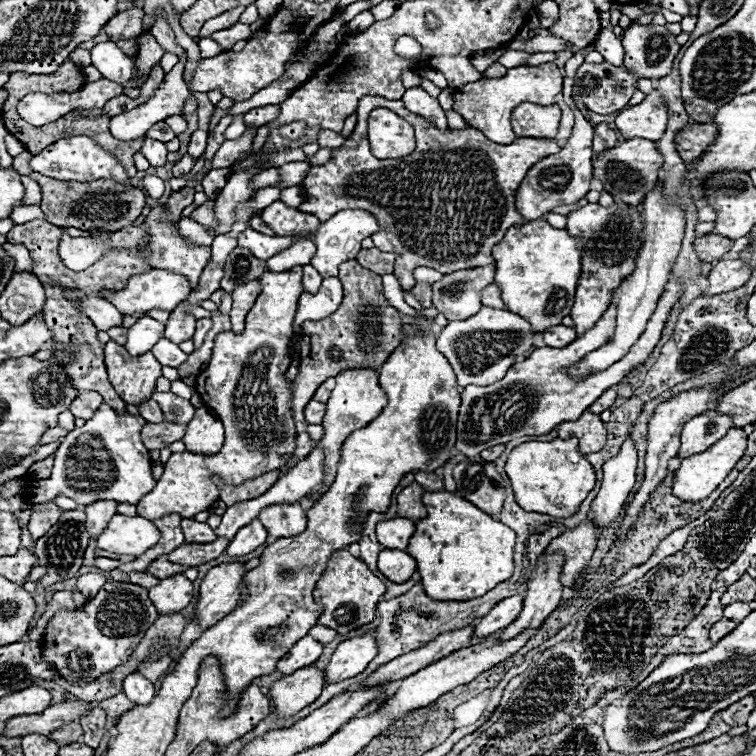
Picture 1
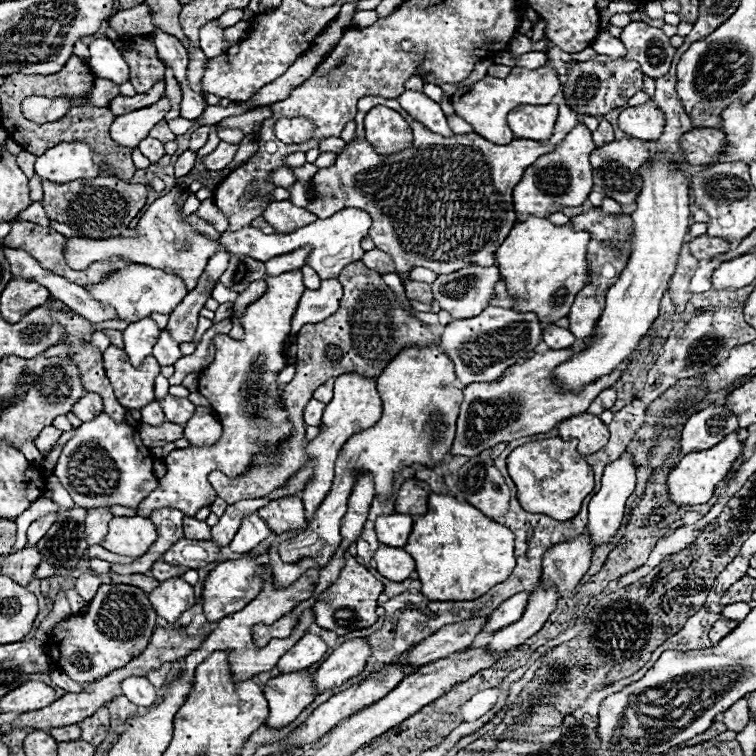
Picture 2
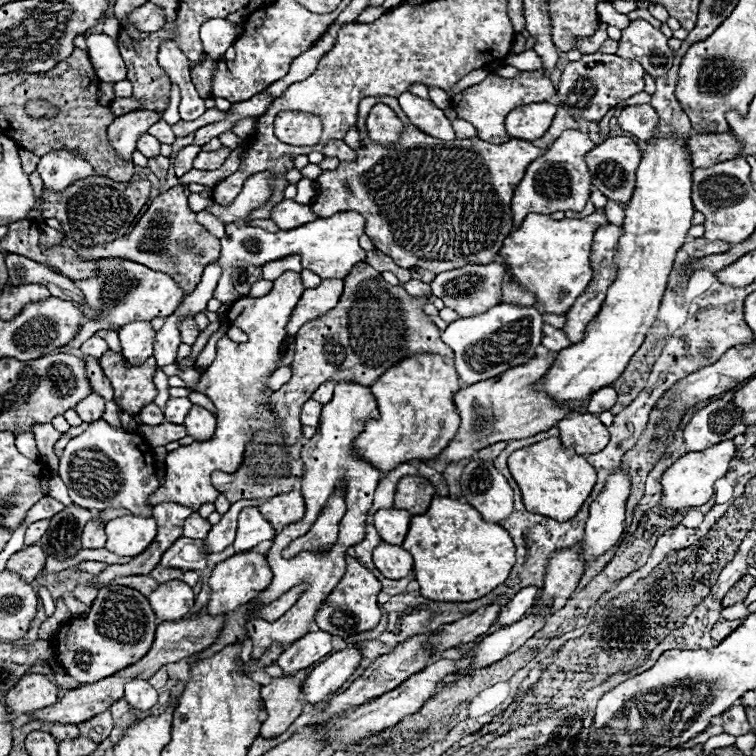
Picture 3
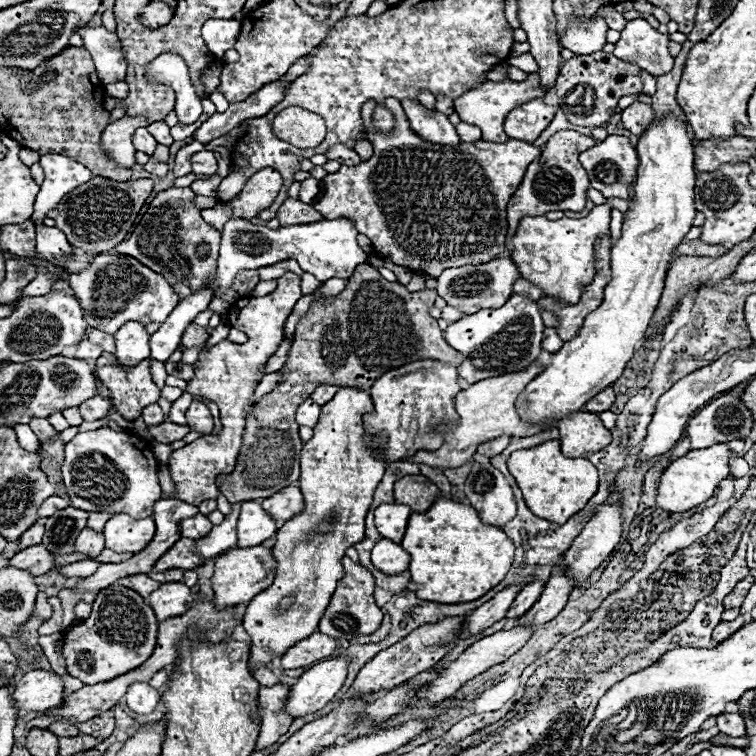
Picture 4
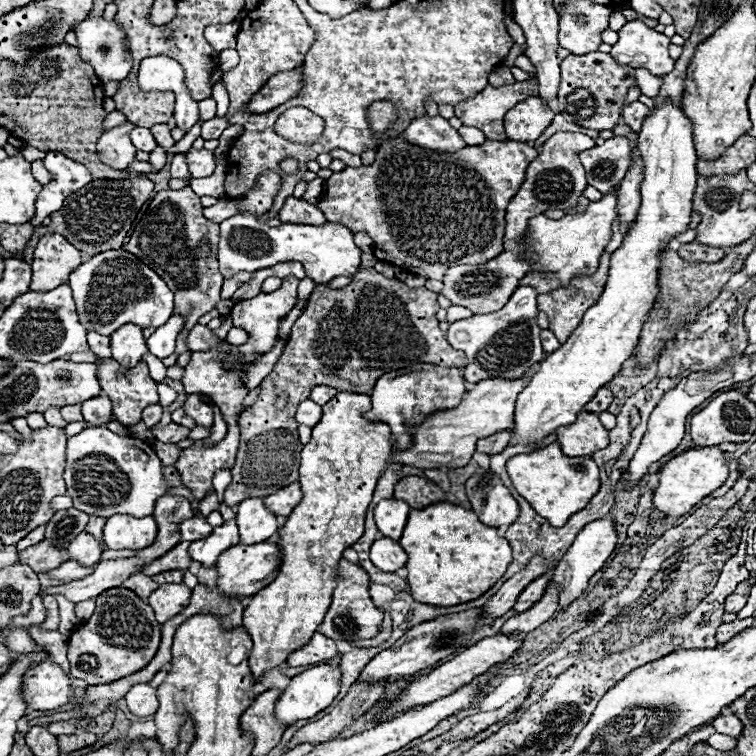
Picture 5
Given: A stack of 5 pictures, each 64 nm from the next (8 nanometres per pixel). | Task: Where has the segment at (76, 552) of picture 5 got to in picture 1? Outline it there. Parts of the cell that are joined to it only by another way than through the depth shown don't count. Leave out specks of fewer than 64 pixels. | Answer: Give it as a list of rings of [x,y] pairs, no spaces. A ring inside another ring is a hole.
[[[98,500],[86,506],[86,530],[90,532],[92,538],[102,534],[110,518],[116,514],[116,508],[118,508],[116,500]]]

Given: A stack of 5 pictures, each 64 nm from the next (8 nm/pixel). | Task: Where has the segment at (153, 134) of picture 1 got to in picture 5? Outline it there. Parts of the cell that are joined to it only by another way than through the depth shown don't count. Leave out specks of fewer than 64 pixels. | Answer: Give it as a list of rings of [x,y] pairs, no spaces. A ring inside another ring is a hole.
[[[154,124],[152,128],[150,128],[150,132],[154,134],[154,138],[156,138],[156,142],[158,142],[158,146],[162,146],[162,148],[172,148],[176,142],[172,140],[172,136],[170,136],[170,128],[166,126],[166,124]]]

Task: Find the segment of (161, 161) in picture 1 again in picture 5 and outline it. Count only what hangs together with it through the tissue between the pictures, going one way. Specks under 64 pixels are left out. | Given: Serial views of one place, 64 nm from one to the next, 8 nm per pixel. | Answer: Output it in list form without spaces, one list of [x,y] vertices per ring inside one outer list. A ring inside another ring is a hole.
[[[142,126],[134,128],[132,134],[130,134],[130,138],[132,138],[132,144],[134,144],[138,150],[142,150],[142,152],[152,152],[152,150],[158,146],[156,140],[154,140],[154,136],[150,134],[150,130],[148,130],[148,128],[142,128]]]

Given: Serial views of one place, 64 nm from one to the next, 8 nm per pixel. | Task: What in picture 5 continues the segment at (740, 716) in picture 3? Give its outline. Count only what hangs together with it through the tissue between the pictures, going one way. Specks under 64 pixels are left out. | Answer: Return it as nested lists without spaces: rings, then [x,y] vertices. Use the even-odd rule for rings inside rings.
[[[720,714],[718,718],[714,718],[712,726],[716,728],[716,732],[732,738],[738,738],[742,734],[742,722],[734,714]]]

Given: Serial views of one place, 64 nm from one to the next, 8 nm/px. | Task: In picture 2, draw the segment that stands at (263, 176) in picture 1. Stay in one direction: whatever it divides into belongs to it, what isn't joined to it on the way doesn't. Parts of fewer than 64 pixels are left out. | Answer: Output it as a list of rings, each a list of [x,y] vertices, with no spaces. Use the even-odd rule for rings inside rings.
[[[287,166],[280,167],[274,170],[269,177],[269,181],[277,187],[290,187],[296,182],[295,176]]]

